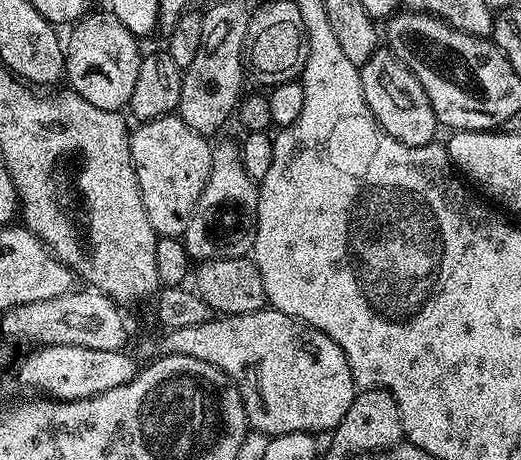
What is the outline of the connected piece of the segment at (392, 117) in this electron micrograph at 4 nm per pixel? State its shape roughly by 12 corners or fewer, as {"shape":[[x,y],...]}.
{"shape":[[380,47],[361,66],[369,111],[409,147],[436,140],[413,71]]}

